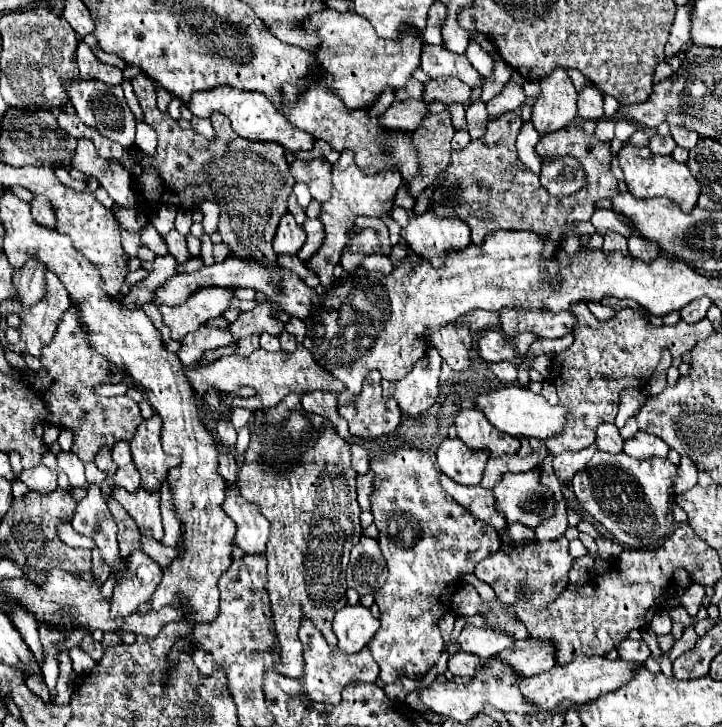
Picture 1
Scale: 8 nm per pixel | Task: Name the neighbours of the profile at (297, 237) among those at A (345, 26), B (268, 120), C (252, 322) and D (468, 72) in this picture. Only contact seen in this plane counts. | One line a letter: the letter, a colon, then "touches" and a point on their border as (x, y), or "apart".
A: apart
B: apart
C: apart
D: apart

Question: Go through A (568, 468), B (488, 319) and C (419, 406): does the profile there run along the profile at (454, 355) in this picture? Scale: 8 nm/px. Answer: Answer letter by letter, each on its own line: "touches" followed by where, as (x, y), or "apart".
A: apart
B: touches (466, 325)
C: touches (435, 350)

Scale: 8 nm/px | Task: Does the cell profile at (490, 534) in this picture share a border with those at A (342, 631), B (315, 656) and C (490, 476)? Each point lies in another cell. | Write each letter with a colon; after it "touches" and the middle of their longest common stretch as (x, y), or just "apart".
A: touches (375, 633)
B: touches (375, 660)
C: apart

